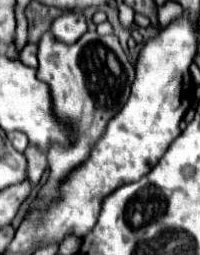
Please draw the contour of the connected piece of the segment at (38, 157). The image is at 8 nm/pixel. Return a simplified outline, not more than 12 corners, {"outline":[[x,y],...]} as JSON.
{"outline":[[30,144],[24,155],[28,179],[36,186],[48,166],[46,155]]}

